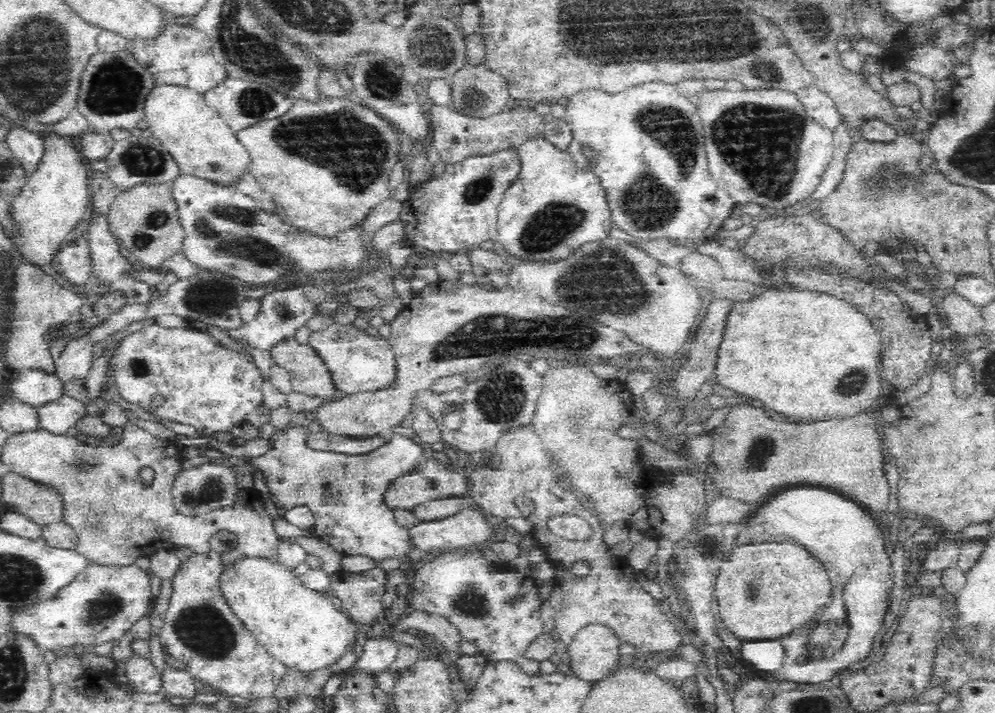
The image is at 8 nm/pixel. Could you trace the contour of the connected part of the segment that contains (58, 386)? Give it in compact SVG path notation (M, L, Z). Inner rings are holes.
M39 369L21 371L9 387L13 392L13 398L35 407L58 400L65 395L62 379L56 374Z

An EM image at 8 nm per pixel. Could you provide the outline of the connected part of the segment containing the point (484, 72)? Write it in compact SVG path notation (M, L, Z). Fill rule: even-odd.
M482 62L480 64L466 64L456 75L450 79L452 86L451 108L459 112L468 108L468 86L474 94L482 96L482 106L472 108L470 112L462 112L465 116L474 118L486 118L500 114L507 109L511 101L508 82L495 70L488 68Z

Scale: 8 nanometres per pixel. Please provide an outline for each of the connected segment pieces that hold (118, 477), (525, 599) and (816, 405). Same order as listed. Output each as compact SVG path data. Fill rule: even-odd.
M134 423L126 424L122 428L122 438L118 444L106 444L106 446L94 446L94 445L86 445L80 440L76 439L76 437L71 437L67 434L59 434L50 432L46 429L36 428L31 431L24 431L21 433L14 433L10 434L9 437L6 439L6 442L3 446L3 451L1 454L1 463L6 464L11 472L15 472L17 475L23 476L26 479L30 479L35 481L36 483L40 483L46 486L50 486L55 488L60 495L62 495L62 500L64 501L64 522L68 523L75 531L78 537L75 552L78 552L81 556L84 556L87 559L87 563L94 563L94 564L104 564L104 565L128 565L134 564L137 558L142 556L149 556L152 552L156 552L159 548L164 549L174 549L177 547L189 547L192 553L200 554L204 552L210 552L210 545L209 545L209 538L216 534L216 532L220 532L220 530L226 530L226 532L232 532L232 534L236 534L237 536L237 545L233 552L231 553L224 553L222 554L222 558L224 562L227 563L228 566L236 563L240 563L245 559L267 559L270 561L276 561L278 555L278 545L279 540L281 539L274 531L274 526L272 525L273 519L268 516L268 512L264 511L264 500L260 498L258 492L254 489L247 489L247 490L239 490L237 495L237 501L234 504L215 508L210 512L194 515L194 516L186 516L180 514L178 509L176 509L176 505L173 503L173 496L172 496L172 485L176 475L182 469L182 449L181 446L176 443L174 440L161 440L160 438L156 438L148 431L145 431L141 427ZM145 466L149 466L150 468L154 469L154 481L150 486L146 486L142 483L142 479L140 479L140 474L138 473L141 468Z
M458 548L457 551L445 550L444 554L435 557L433 562L425 567L420 567L415 575L412 596L409 598L409 608L420 611L436 611L444 616L459 632L462 639L474 643L480 650L486 653L491 661L511 660L518 663L522 672L529 675L538 675L541 662L534 659L529 660L524 656L528 646L543 632L544 624L540 617L540 606L544 603L539 598L539 588L529 575L519 572L508 572L496 564L486 562L483 557L478 556L477 548ZM521 596L519 604L514 603L512 598Z
M784 285L778 287L768 286L766 288L760 288L759 293L751 299L731 301L727 318L726 328L724 328L722 340L718 347L716 366L713 370L712 379L714 383L724 386L724 388L728 388L728 390L732 390L736 394L756 398L766 408L776 410L778 414L786 416L792 422L818 422L818 420L834 420L834 418L852 418L852 416L856 416L856 414L860 414L864 410L871 412L868 408L872 404L878 404L884 400L880 398L882 396L883 382L881 375L882 360L880 360L881 338L872 326L869 318L854 308L854 305L847 300L836 298L836 296L824 292L806 292L806 290L792 290L792 288L786 288L784 290Z

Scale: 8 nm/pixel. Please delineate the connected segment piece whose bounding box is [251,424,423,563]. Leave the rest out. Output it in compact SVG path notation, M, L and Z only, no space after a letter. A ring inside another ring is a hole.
M288 426L284 430L275 431L273 446L264 455L251 458L254 468L262 470L269 488L270 499L277 508L289 508L306 505L314 513L314 536L332 545L332 548L343 556L361 555L372 561L380 562L386 558L397 558L401 562L416 557L409 529L401 527L395 519L393 510L383 503L384 491L393 480L402 475L410 475L419 466L422 457L422 446L411 438L394 433L387 443L370 452L357 455L342 454L332 451L317 451L310 448L305 440L310 434L307 426Z

